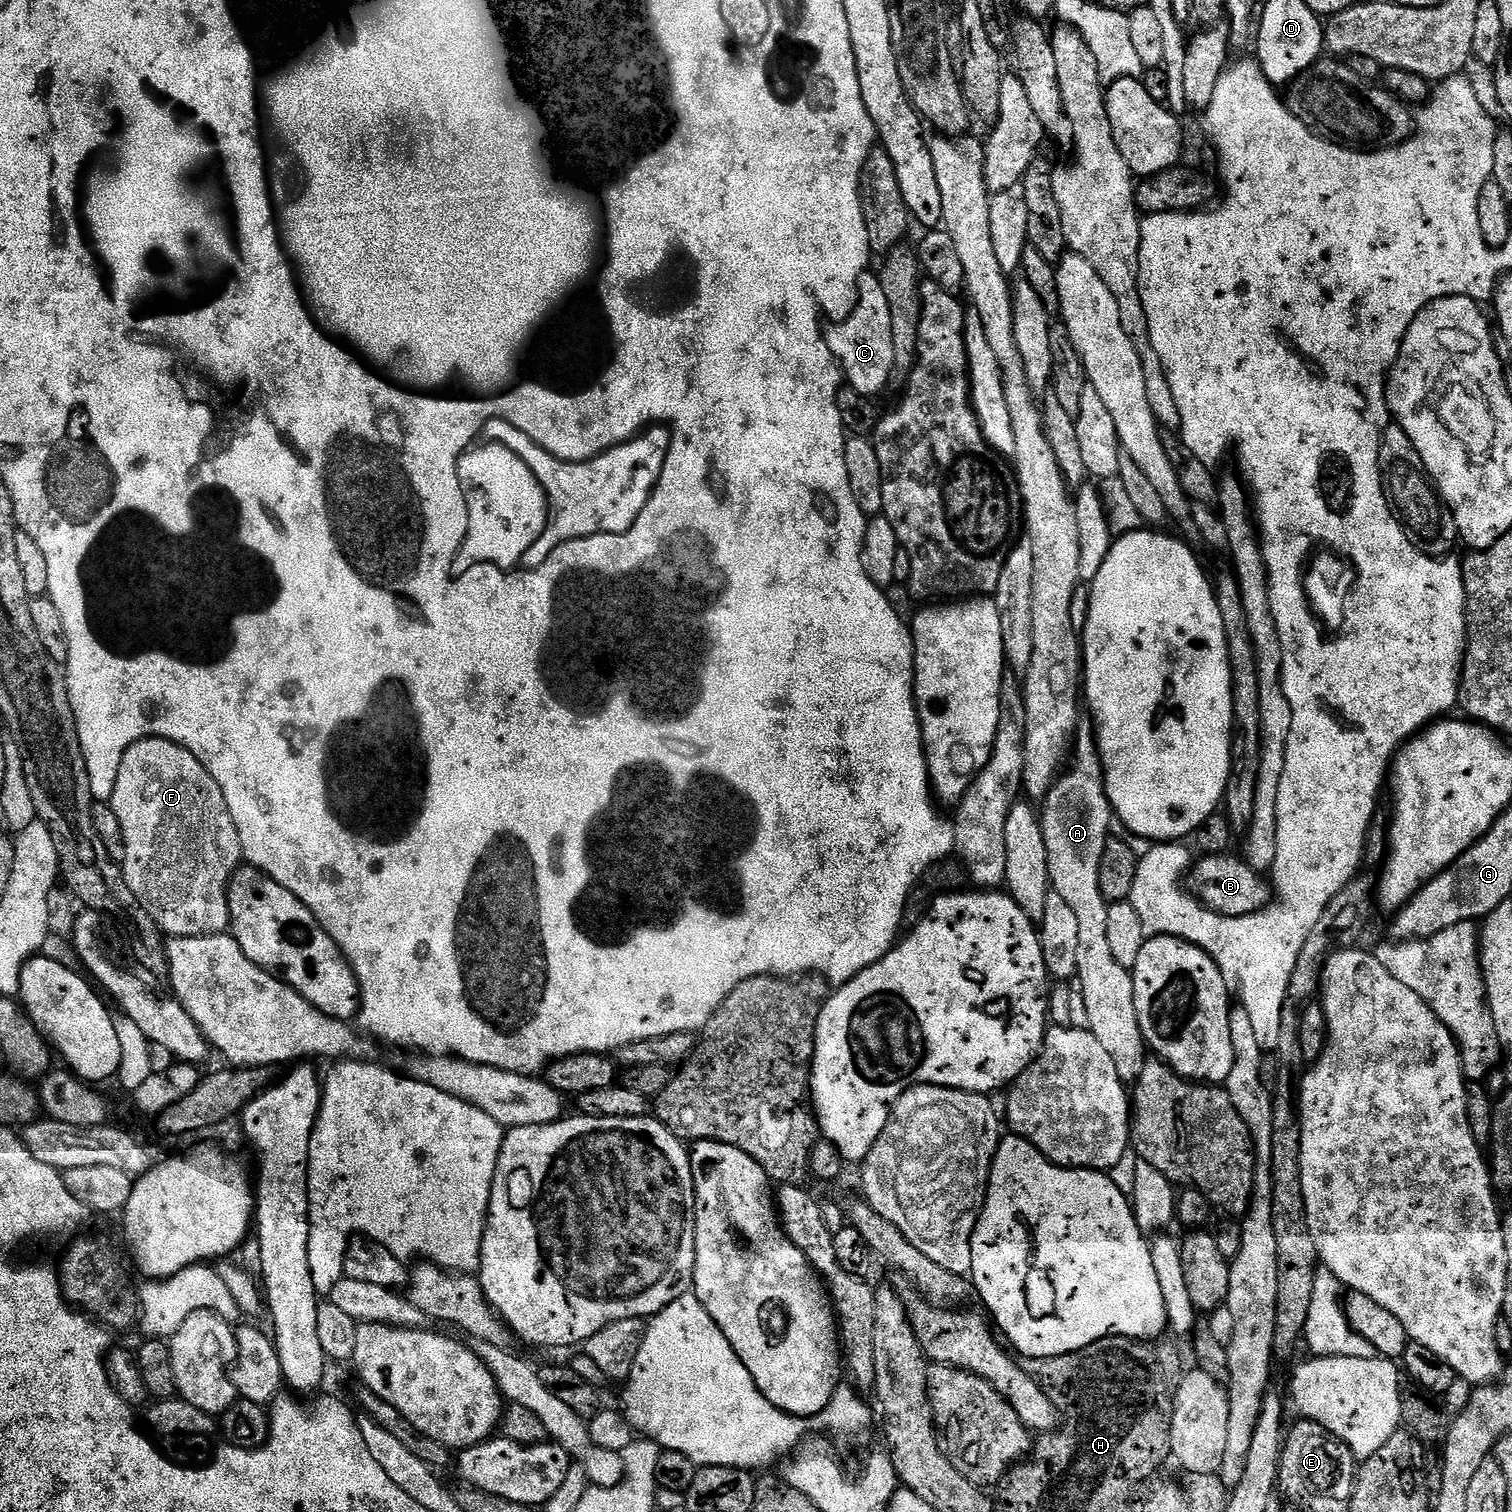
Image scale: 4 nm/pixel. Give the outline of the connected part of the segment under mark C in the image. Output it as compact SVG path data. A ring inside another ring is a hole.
M865 270L858 278L858 302L854 310L845 320L833 323L832 329L824 332L824 342L830 350L832 359L840 365L840 371L847 387L853 388L863 396L879 397L878 394L894 376L894 334L890 330L890 305L886 303L886 293L882 290L882 282L875 271Z

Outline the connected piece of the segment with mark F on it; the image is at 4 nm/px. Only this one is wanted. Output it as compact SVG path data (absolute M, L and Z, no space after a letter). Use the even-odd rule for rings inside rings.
M157 736L146 738L134 742L134 746L130 746L130 750L126 750L126 754L122 758L122 766L118 766L118 782L112 783L112 787L114 794L110 797L110 805L118 822L121 823L121 834L126 846L126 858L122 863L126 886L130 886L134 898L144 907L146 914L150 914L150 918L154 918L161 933L172 938L177 936L218 936L227 933L230 928L228 885L231 884L236 869L241 867L244 851L242 842L238 838L238 826L234 826L234 818L230 818L226 798L222 798L222 790L218 786L218 782L214 782L214 778L208 773L206 766L202 766L202 762L198 762L198 758L194 758L194 754L190 754L190 750L186 750L174 742L163 740Z

